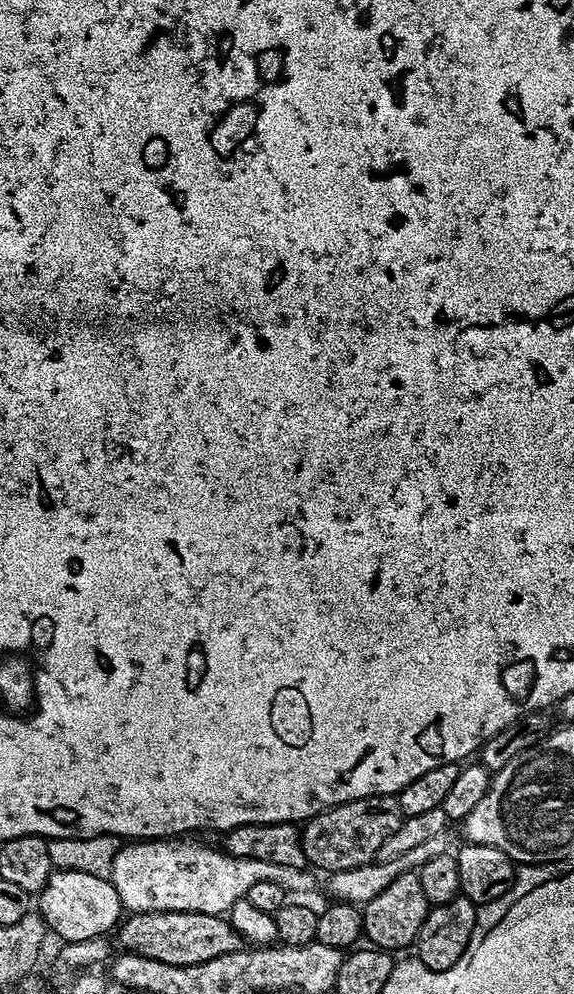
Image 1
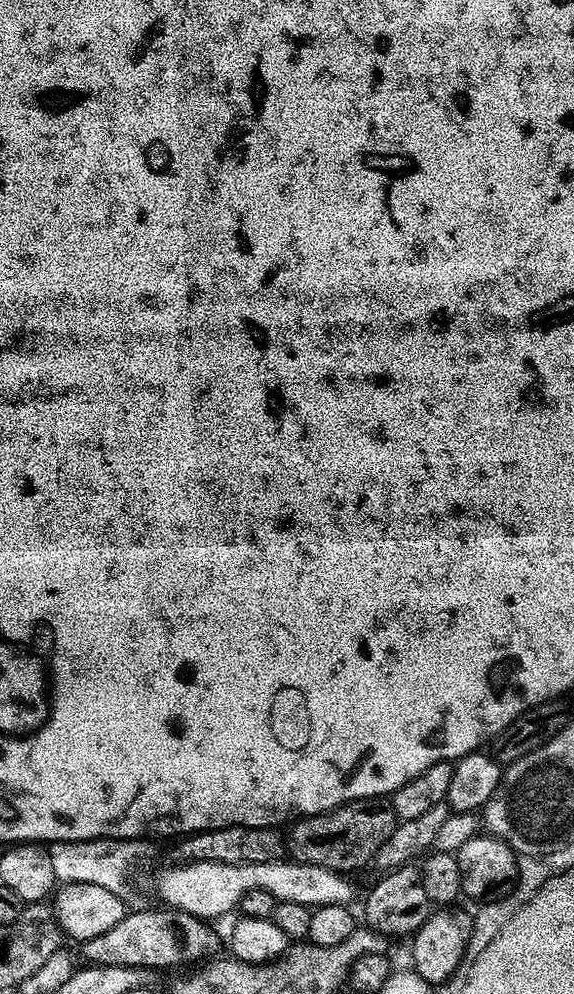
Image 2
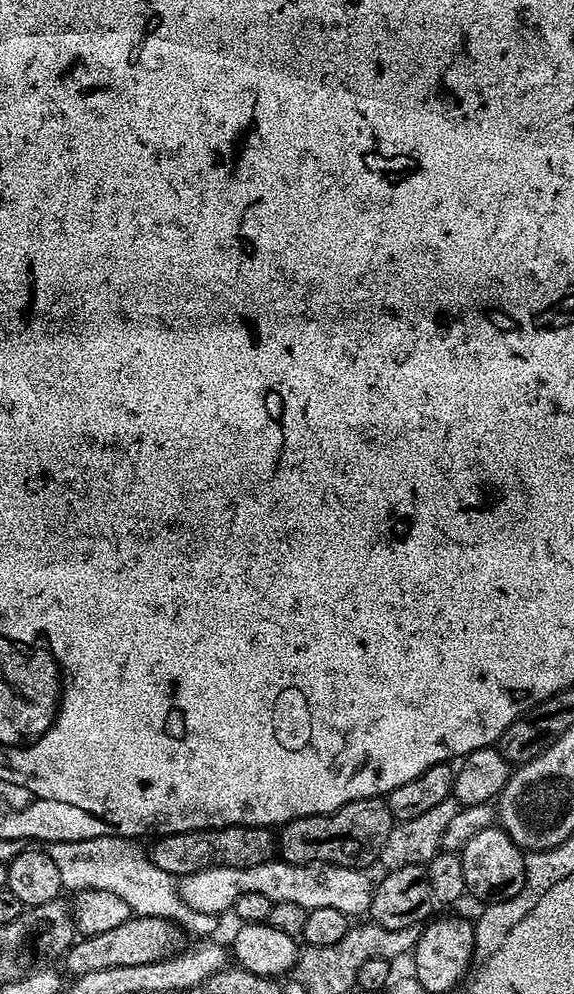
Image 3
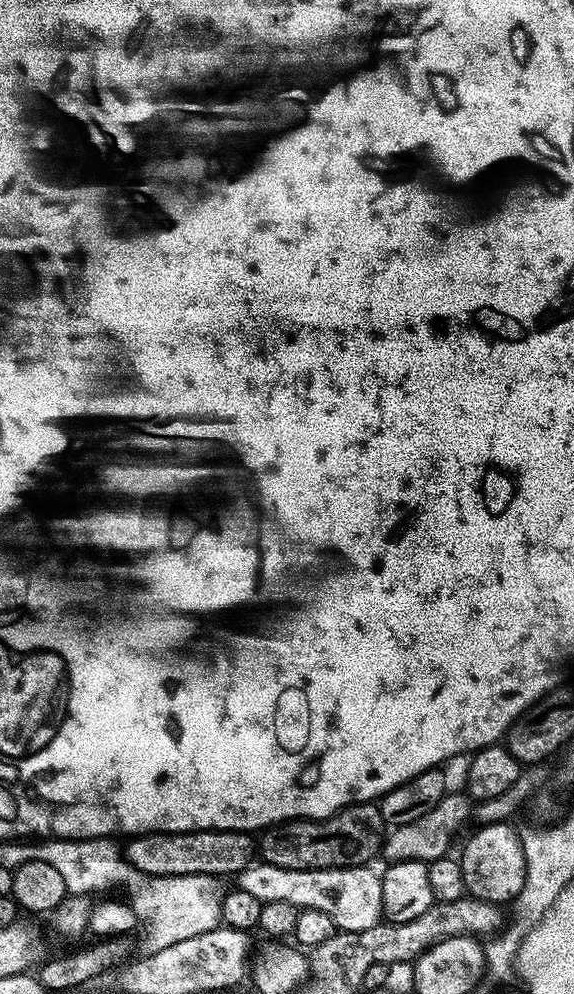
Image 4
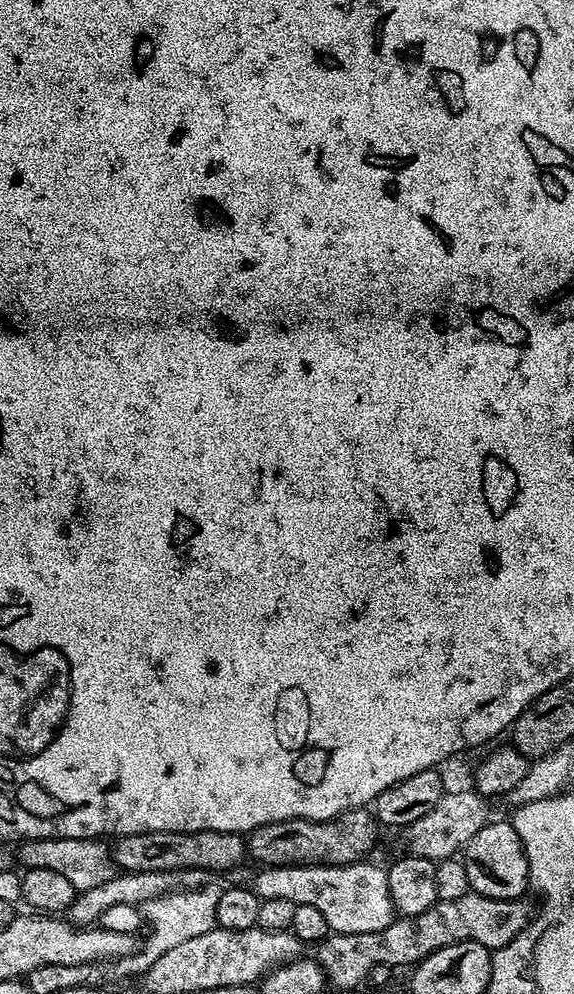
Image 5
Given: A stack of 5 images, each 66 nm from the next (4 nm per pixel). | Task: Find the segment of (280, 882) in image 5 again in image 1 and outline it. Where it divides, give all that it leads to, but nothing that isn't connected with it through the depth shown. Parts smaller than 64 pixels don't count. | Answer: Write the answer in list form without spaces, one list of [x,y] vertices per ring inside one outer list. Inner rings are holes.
[[[192,838],[125,843],[114,854],[110,867],[110,879],[121,905],[129,913],[201,912],[218,916],[228,913],[236,900],[245,899],[250,886],[259,880],[282,881],[289,893],[304,892],[312,884],[311,871],[238,858],[216,848],[195,844]]]

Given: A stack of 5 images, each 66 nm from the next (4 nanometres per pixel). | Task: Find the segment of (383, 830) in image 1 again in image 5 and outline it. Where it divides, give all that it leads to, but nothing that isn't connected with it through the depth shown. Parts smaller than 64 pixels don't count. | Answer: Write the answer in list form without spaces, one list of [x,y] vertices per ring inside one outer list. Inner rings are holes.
[[[367,807],[351,808],[332,820],[283,820],[256,828],[246,836],[246,852],[269,868],[343,866],[363,861],[376,844],[378,821]]]

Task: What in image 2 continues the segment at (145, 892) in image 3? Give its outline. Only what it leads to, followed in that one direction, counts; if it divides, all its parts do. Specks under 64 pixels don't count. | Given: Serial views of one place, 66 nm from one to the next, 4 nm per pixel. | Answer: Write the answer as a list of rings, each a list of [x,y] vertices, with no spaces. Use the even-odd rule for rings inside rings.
[[[100,837],[88,840],[56,840],[47,847],[51,862],[55,868],[57,881],[61,883],[90,882],[104,886],[111,893],[123,895],[126,888],[126,874],[132,862],[142,856],[157,852],[159,844],[149,837],[134,839],[110,839]]]

